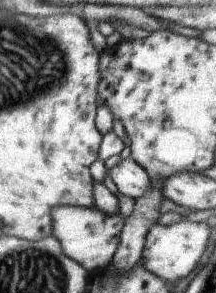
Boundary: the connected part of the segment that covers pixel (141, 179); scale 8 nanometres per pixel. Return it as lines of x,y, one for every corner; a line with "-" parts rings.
128,154
109,170
109,176
117,186
117,190
129,198
139,199
150,189
147,171

